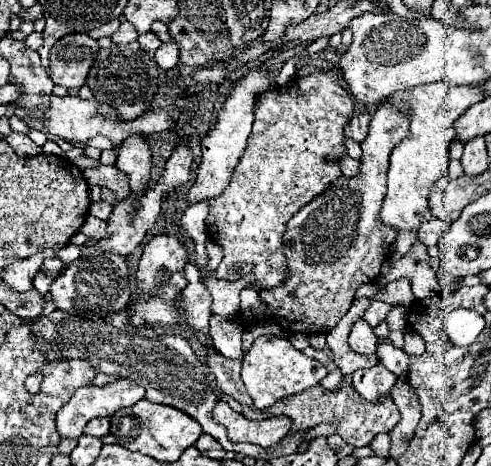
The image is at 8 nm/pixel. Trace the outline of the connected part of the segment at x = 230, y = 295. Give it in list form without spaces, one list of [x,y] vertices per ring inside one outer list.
[[[210,271],[206,277],[202,277],[202,281],[212,295],[212,311],[226,319],[232,319],[234,311],[240,309],[240,291],[246,289],[248,285],[254,285],[254,277],[248,275],[244,275],[238,281],[224,281],[212,277]]]

